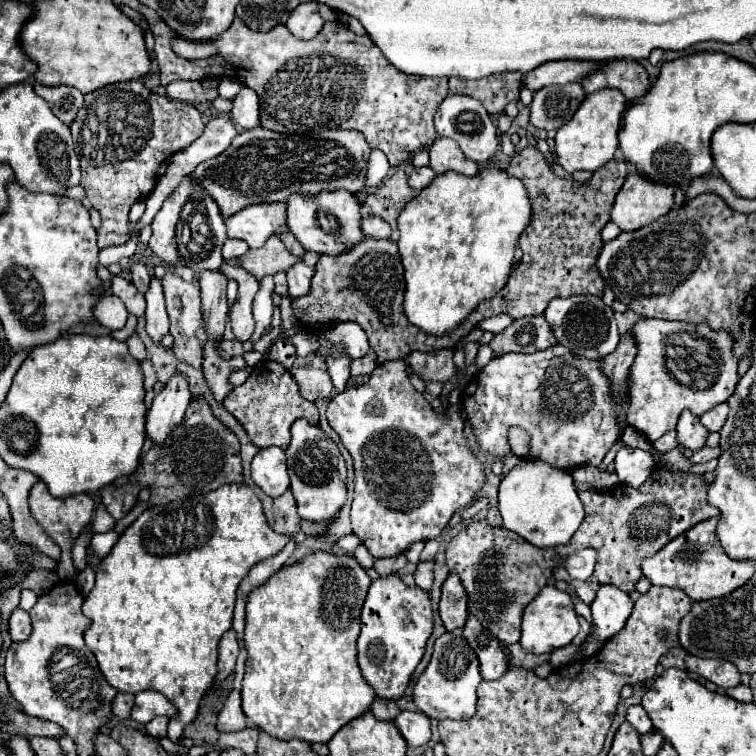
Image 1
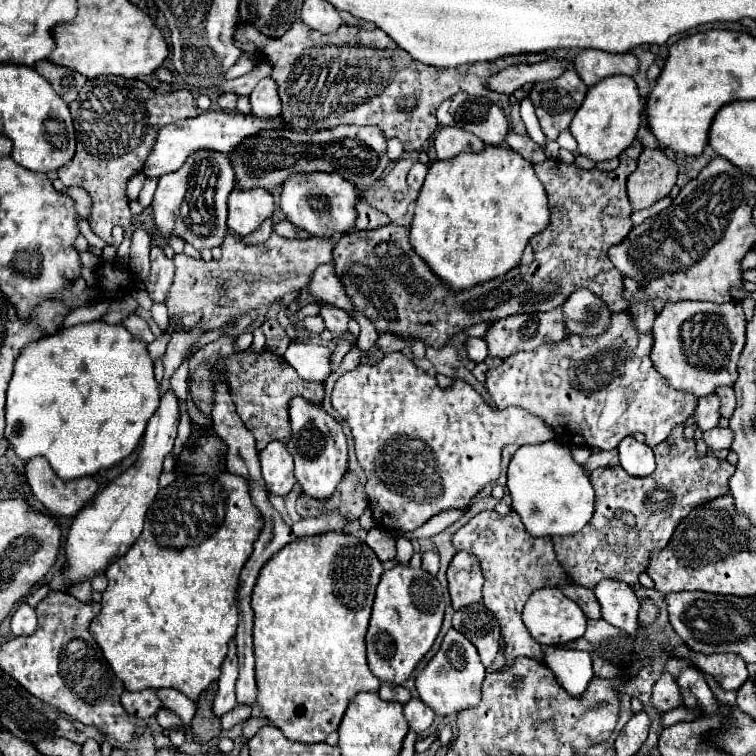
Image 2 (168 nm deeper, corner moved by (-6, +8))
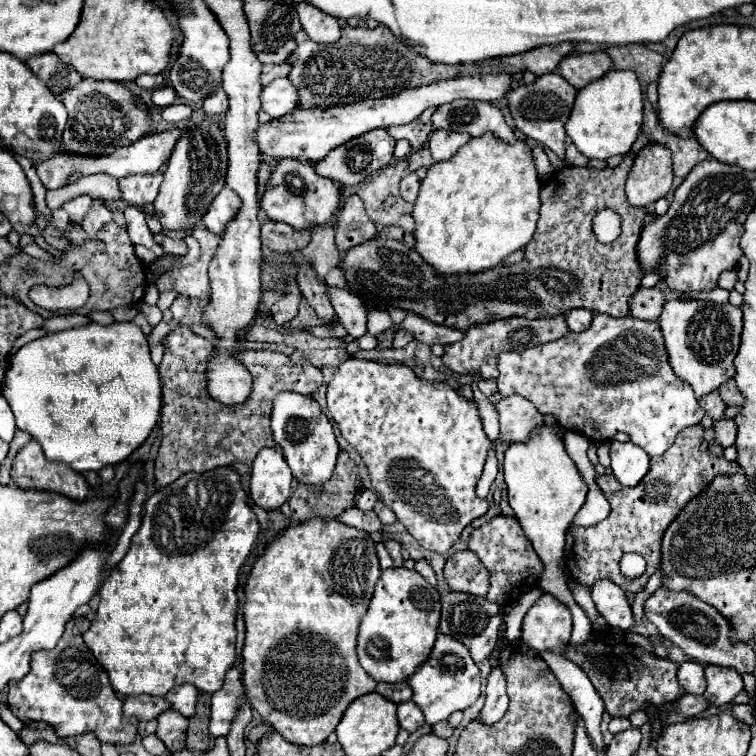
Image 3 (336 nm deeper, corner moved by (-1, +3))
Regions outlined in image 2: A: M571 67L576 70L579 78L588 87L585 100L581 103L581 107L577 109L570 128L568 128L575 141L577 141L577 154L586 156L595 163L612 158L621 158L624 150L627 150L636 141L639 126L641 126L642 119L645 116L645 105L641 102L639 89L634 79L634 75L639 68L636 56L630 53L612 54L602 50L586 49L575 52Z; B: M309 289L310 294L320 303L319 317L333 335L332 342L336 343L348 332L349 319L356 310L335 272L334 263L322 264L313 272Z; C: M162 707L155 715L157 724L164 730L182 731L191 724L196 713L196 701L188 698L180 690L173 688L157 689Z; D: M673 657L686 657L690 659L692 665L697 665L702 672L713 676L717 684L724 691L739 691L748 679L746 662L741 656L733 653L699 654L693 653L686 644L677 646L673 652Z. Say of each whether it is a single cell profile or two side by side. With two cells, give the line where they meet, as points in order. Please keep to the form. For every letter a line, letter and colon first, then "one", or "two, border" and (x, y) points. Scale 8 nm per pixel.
A: two, border (633, 77), (623, 74), (608, 75), (588, 87)
B: two, border (320, 303), (322, 301), (332, 303), (342, 309), (349, 317)
C: two, border (162, 707), (164, 706), (174, 711), (184, 725)
D: one

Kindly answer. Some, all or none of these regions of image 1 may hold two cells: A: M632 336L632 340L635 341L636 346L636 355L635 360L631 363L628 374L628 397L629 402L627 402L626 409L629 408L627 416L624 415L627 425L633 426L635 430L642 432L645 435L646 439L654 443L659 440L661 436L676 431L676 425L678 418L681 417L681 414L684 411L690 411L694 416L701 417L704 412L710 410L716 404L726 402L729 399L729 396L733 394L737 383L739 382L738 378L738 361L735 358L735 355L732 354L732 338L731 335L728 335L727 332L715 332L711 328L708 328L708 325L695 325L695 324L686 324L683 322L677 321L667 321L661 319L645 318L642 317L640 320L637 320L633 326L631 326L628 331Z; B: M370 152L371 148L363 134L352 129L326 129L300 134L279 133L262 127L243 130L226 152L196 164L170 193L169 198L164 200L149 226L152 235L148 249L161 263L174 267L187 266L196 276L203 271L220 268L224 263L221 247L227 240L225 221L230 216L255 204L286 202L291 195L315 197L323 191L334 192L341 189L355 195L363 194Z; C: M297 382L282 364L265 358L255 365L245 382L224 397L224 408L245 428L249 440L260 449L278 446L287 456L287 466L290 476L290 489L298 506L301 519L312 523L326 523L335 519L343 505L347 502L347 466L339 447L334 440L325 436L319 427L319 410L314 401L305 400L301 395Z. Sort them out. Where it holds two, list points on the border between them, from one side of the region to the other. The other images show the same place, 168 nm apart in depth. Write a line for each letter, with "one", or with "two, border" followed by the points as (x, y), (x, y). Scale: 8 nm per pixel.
A: one
B: two, border (185, 178), (195, 182), (211, 198), (217, 205), (219, 215), (224, 221)
C: two, border (317, 425), (310, 423), (304, 418), (297, 419), (290, 426), (290, 440), (284, 451)

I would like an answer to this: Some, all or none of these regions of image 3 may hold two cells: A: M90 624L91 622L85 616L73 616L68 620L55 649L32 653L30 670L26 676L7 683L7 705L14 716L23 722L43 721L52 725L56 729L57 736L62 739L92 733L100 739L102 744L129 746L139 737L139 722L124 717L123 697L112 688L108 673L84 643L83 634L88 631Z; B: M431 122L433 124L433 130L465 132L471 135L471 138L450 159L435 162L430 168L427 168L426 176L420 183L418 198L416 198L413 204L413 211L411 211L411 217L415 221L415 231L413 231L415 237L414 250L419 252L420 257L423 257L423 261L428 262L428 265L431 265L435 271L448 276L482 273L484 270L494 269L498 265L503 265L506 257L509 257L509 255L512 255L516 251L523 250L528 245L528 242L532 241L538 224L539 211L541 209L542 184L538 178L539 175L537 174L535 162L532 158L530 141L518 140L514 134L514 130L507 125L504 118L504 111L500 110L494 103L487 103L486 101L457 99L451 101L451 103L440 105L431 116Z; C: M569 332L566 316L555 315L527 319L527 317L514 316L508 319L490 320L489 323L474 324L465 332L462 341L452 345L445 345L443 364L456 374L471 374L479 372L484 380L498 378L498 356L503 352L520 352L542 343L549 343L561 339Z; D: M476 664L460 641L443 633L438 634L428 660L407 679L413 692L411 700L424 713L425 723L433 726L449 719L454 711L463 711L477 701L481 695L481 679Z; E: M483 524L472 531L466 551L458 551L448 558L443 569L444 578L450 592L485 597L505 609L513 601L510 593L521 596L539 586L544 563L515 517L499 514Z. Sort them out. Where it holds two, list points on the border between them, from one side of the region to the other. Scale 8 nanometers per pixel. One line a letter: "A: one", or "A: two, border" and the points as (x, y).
A: one
B: two, border (471, 138), (490, 132), (497, 139), (509, 144), (517, 139)
C: one
D: one
E: two, border (467, 550), (479, 560), (488, 573), (488, 587), (485, 596)

